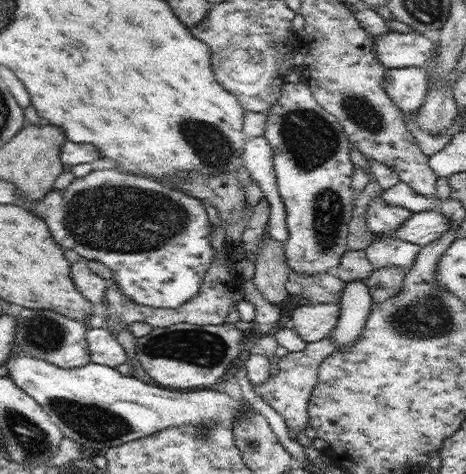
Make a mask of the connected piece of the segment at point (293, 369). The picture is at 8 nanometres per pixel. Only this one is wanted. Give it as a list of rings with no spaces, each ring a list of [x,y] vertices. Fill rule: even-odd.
[[[331,335],[317,342],[306,343],[306,349],[303,351],[288,352],[287,355],[279,359],[279,373],[275,377],[271,376],[263,385],[254,387],[255,393],[267,401],[283,417],[288,429],[295,431],[298,441],[305,441],[303,431],[309,425],[308,405],[311,392],[317,384],[320,363],[331,353],[334,353],[336,347]]]

